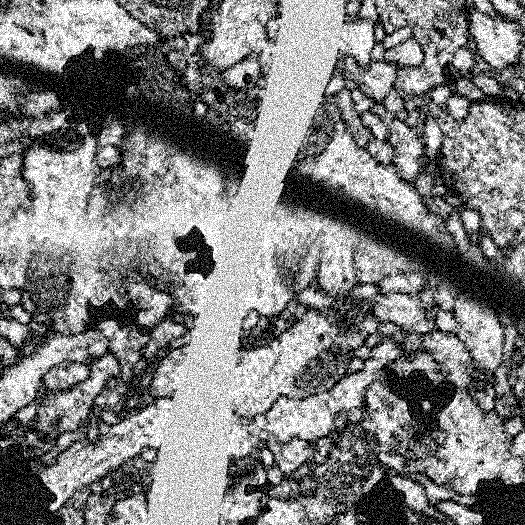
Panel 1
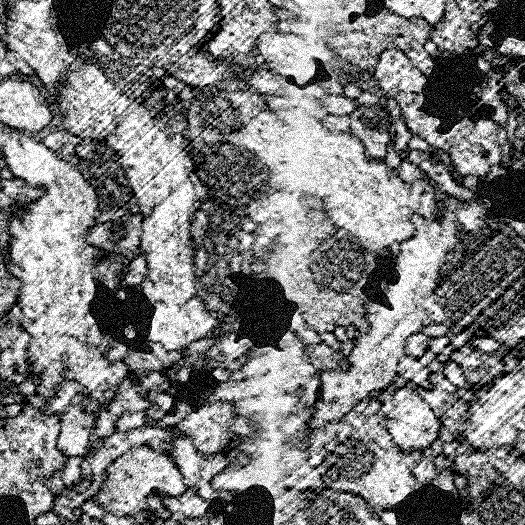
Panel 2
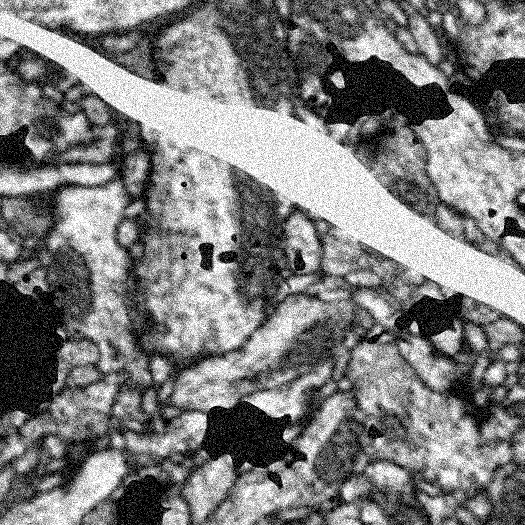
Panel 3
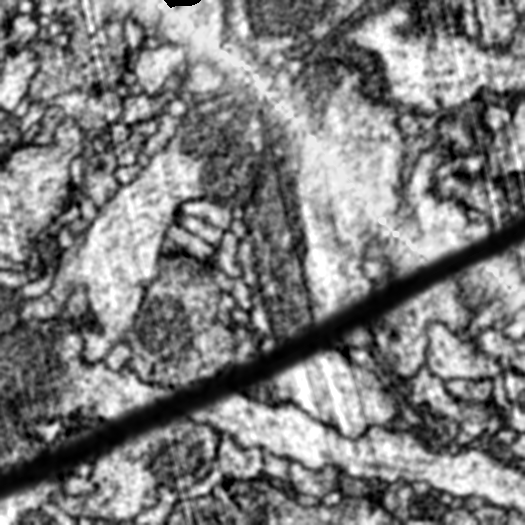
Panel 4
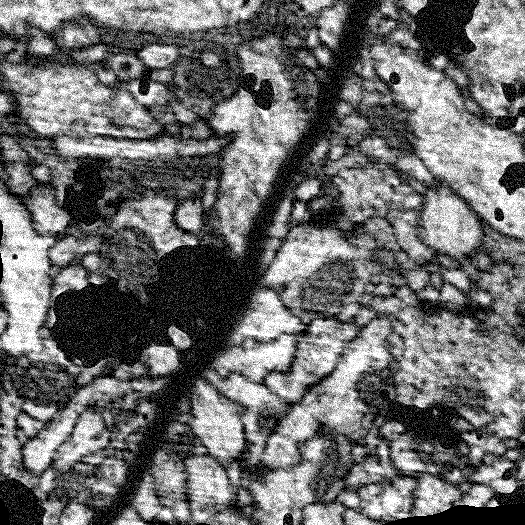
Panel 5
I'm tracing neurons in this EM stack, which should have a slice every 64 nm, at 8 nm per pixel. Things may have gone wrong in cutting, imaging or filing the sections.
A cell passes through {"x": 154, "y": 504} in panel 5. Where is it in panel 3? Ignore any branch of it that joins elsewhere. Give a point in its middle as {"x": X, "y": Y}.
{"x": 99, "y": 524}

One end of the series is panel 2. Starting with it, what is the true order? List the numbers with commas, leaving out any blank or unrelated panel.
2, 4, 1, 3, 5

